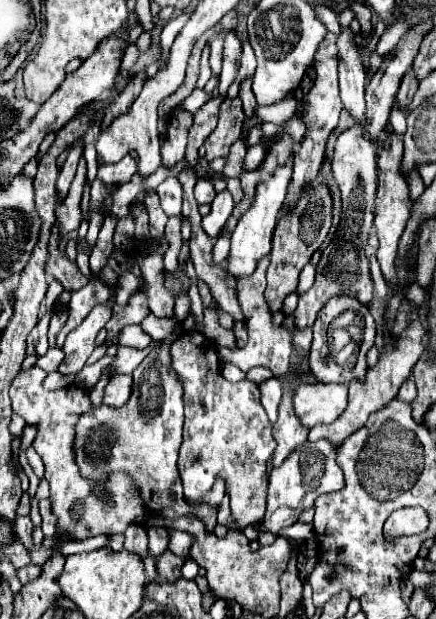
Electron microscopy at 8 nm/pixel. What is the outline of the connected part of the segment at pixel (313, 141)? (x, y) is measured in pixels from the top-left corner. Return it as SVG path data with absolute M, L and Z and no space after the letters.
M328 33L324 37L324 41L320 43L318 51L316 51L316 59L314 59L314 71L316 71L316 81L310 89L310 93L302 99L302 105L304 105L304 113L300 115L300 119L304 121L306 125L306 135L302 139L302 143L296 143L292 141L286 133L282 133L278 137L278 141L272 143L272 157L268 157L268 161L264 161L264 169L254 169L254 171L242 171L240 175L240 181L242 181L242 189L244 189L244 199L234 207L232 211L232 217L228 219L226 227L224 229L234 229L236 227L236 221L240 219L240 215L244 213L244 209L248 209L250 201L252 201L252 193L254 193L254 187L256 187L256 181L260 181L260 177L268 177L268 169L272 169L272 165L280 165L280 161L286 161L288 159L288 153L294 155L294 175L292 175L292 181L290 181L290 187L288 187L288 205L294 205L300 195L304 193L306 185L310 181L316 179L318 171L320 171L320 165L322 165L322 159L324 159L324 147L326 147L326 139L328 135L332 133L332 129L338 125L338 117L340 117L340 111L342 111L342 105L340 105L340 95L338 95L338 61L336 61L336 35L334 33Z

